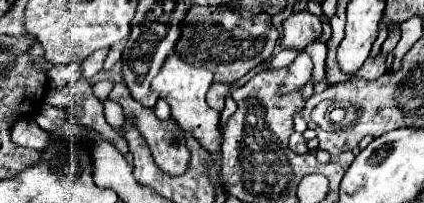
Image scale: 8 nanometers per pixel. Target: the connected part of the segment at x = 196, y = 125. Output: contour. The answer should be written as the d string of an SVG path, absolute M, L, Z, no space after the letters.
M173 51L161 71L157 73L157 77L151 81L151 89L157 91L161 95L161 99L165 99L171 107L171 117L181 125L183 131L191 133L195 139L199 139L199 143L209 151L209 153L217 153L221 151L221 131L219 131L219 113L209 109L205 95L209 91L209 85L213 83L213 73L209 69L201 69L201 67L193 67L187 65L185 61L181 61L181 57L177 57L177 53Z

